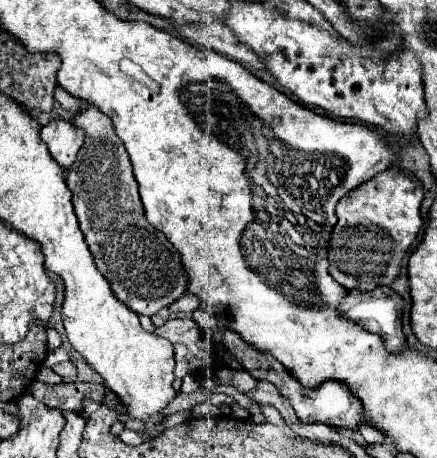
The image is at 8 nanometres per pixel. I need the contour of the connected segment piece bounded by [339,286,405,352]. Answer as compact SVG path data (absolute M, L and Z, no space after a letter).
M387 286L371 292L349 290L339 306L339 312L363 326L381 326L381 338L387 342L387 348L391 352L401 352L405 348L405 336L395 304L403 304L403 300Z

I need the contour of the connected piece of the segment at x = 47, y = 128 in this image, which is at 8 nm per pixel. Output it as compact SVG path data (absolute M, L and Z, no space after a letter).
M55 118L41 128L41 140L61 168L73 166L73 160L85 140L85 132L69 120Z

